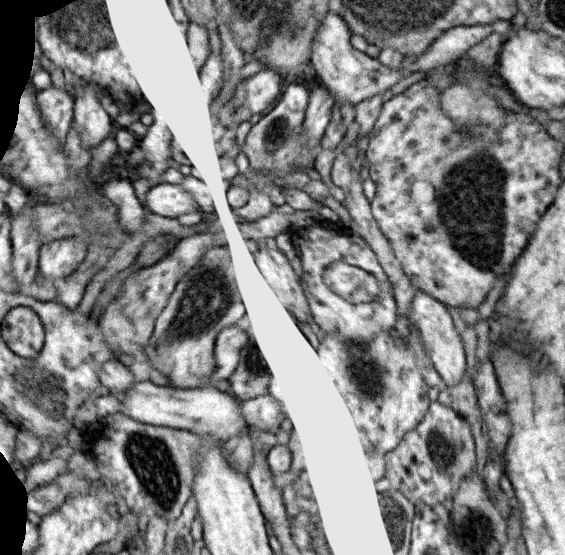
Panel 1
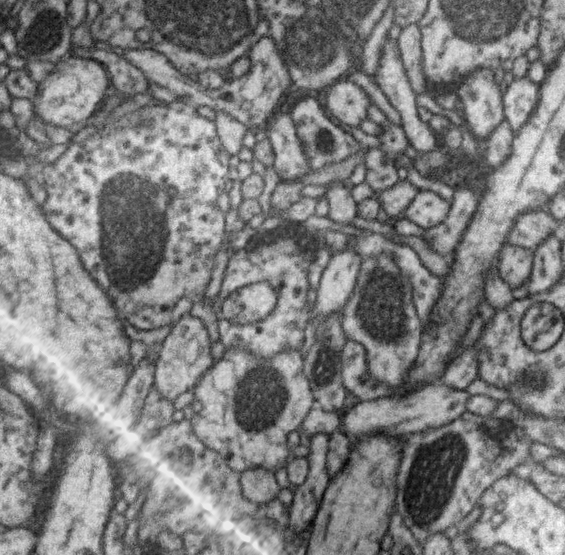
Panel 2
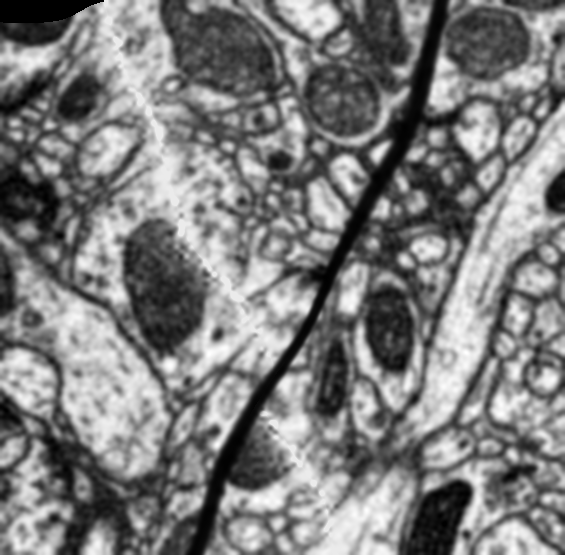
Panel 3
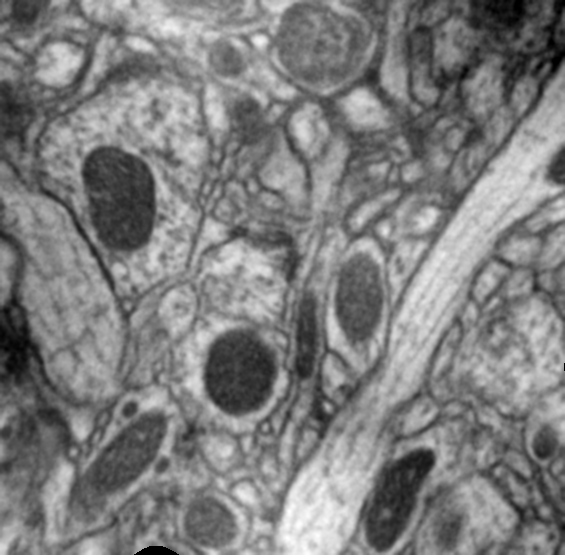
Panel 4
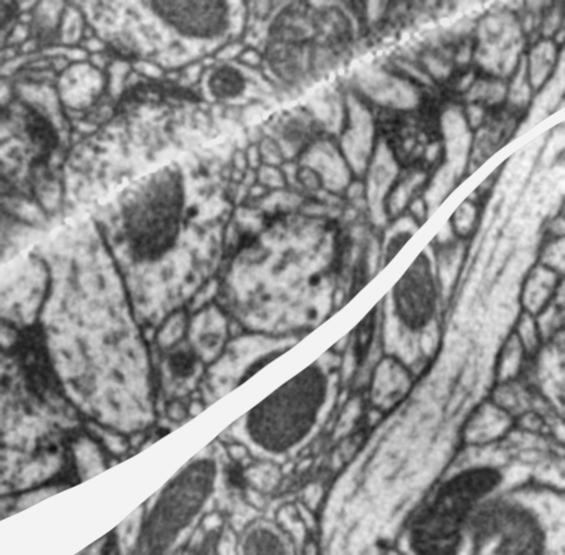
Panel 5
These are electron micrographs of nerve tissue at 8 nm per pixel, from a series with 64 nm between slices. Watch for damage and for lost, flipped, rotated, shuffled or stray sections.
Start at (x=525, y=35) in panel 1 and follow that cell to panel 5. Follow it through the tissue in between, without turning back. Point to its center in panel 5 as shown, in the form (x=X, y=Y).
(x=80, y=83)

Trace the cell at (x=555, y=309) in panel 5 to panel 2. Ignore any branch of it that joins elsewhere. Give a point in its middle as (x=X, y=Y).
(x=547, y=258)

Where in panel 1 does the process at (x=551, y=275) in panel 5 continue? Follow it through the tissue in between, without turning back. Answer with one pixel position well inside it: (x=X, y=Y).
(x=61, y=258)

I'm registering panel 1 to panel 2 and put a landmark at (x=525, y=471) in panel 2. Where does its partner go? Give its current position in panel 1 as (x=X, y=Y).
(x=75, y=474)

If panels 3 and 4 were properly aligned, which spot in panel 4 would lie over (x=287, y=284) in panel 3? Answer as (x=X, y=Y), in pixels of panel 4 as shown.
(x=236, y=245)

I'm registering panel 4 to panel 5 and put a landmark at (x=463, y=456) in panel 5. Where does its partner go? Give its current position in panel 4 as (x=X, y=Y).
(x=403, y=446)

